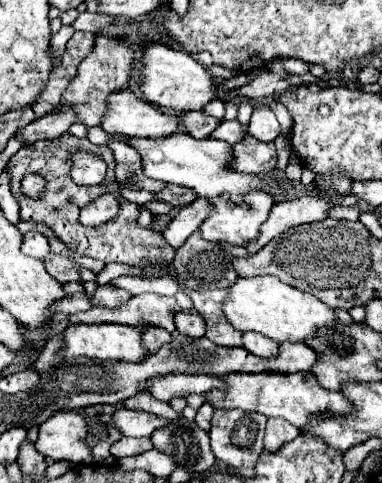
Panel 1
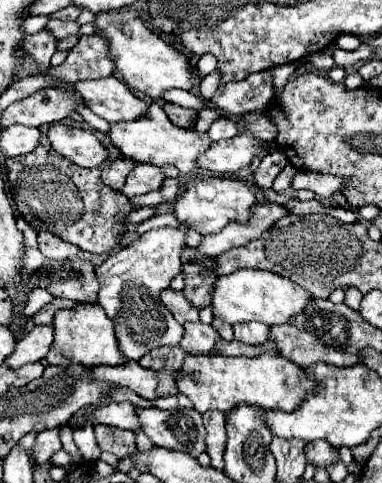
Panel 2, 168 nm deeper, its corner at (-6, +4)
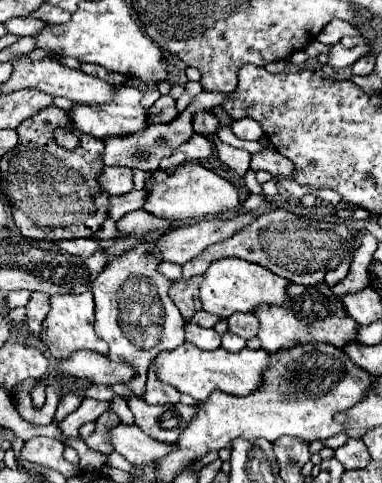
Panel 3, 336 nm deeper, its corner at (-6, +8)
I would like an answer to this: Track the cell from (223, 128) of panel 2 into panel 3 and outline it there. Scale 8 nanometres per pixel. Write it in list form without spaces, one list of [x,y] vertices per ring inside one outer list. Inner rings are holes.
[[[194,112],[194,132],[202,136],[212,136],[220,128],[220,120],[210,112]]]

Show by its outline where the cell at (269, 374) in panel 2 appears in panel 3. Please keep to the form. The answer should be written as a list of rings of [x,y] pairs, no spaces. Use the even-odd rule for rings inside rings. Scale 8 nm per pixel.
[[[184,342],[176,350],[160,352],[154,358],[156,376],[160,382],[174,386],[182,394],[190,394],[198,402],[204,402],[212,390],[222,390],[226,394],[234,396],[246,396],[262,384],[262,368],[270,364],[270,356],[266,350],[250,350],[244,348],[240,352],[224,352],[224,348],[218,350],[202,350],[190,342]]]

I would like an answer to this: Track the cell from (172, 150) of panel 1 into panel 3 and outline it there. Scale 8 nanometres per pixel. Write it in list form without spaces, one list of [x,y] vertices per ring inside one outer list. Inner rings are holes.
[[[116,86],[114,100],[110,100],[106,104],[96,104],[96,106],[72,104],[72,108],[68,110],[68,118],[70,118],[70,122],[78,130],[82,130],[86,134],[92,134],[96,138],[134,134],[134,132],[144,130],[148,126],[148,122],[146,122],[146,110],[140,106],[140,98],[142,98],[142,92],[138,88],[132,88],[132,86]]]

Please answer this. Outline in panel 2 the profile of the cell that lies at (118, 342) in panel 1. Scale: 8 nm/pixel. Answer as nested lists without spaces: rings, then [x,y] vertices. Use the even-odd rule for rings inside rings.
[[[78,304],[72,310],[58,310],[54,316],[54,342],[46,356],[48,364],[60,364],[68,366],[70,362],[84,364],[84,366],[116,366],[128,362],[126,356],[118,350],[118,340],[114,336],[114,322],[102,312],[102,308],[96,304]]]

